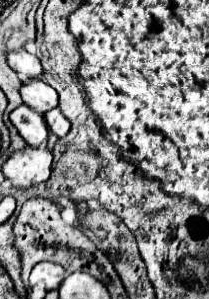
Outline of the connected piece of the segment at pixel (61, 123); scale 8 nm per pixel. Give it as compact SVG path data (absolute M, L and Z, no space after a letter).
M57 107L51 109L51 111L47 111L45 117L47 117L47 127L49 127L57 137L63 137L63 135L69 133L71 123L61 115L61 111L59 111Z

